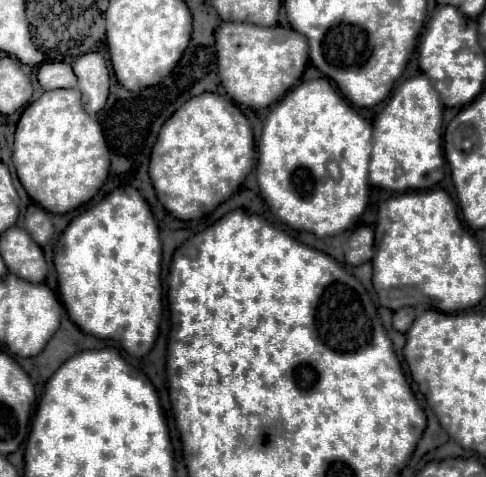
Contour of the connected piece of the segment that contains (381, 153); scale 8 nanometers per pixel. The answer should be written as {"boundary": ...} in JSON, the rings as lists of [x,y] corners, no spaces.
{"boundary":[[[416,75],[416,77],[410,77],[406,81],[402,81],[390,101],[386,103],[386,107],[374,118],[374,120],[368,120],[372,123],[372,159],[370,159],[370,183],[376,185],[376,187],[382,187],[382,189],[390,189],[390,191],[408,191],[408,189],[430,189],[434,187],[442,177],[444,177],[444,153],[442,153],[442,101],[440,101],[440,95],[438,91],[434,89],[432,81],[426,77],[426,75]]]}

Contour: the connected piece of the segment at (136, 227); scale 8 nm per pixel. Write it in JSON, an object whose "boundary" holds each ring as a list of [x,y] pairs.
{"boundary":[[[136,187],[114,189],[100,203],[76,217],[56,243],[54,267],[61,299],[64,299],[70,319],[88,335],[118,341],[122,349],[132,357],[148,355],[159,335],[160,320],[163,316],[160,261],[162,243],[150,205],[138,193]]]}

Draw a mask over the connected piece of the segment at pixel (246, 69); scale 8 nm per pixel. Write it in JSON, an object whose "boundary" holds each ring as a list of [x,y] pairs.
{"boundary":[[[222,23],[216,31],[218,75],[226,93],[252,109],[266,109],[296,85],[309,64],[308,41],[286,27],[260,27],[250,23]]]}

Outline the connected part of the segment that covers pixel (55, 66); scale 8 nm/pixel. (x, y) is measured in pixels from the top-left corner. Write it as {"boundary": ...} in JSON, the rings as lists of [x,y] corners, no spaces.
{"boundary":[[[42,63],[38,69],[38,83],[44,87],[44,91],[58,87],[68,89],[76,87],[76,75],[68,63]]]}

